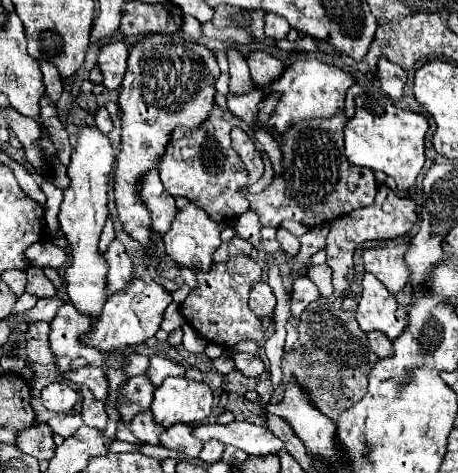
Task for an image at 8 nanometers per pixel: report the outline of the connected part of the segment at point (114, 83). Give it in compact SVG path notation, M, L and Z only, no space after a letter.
M122 39L100 47L98 67L102 71L102 85L106 89L120 87L124 79L124 71L126 71L126 59L128 59L128 45Z

